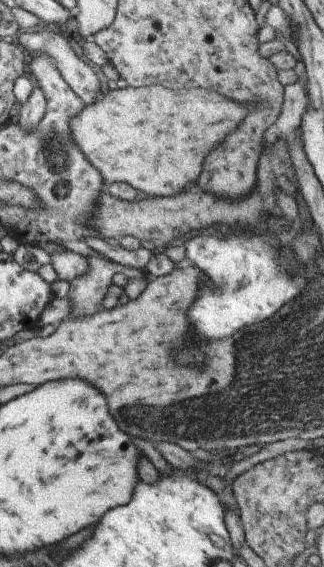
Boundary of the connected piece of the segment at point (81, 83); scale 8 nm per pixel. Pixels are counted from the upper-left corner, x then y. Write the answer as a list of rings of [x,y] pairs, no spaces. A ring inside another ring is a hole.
[[[44,25],[40,28],[36,28],[33,32],[18,33],[17,36],[18,44],[23,49],[46,53],[52,58],[62,78],[66,81],[66,84],[70,85],[70,88],[83,100],[85,105],[94,104],[94,102],[101,97],[102,88],[100,87],[100,81],[96,76],[96,72],[94,72],[92,67],[86,64],[86,61],[80,60],[74,53],[75,49],[72,47],[73,37],[71,34]]]

